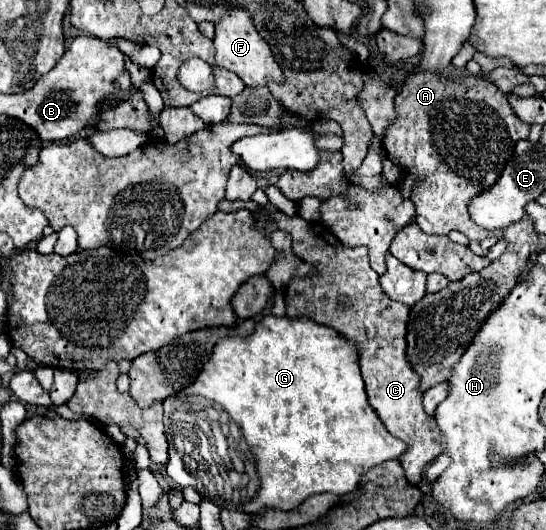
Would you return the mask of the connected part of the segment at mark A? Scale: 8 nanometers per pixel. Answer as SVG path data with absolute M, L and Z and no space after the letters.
M418 72L404 82L394 100L394 108L396 120L386 128L382 146L388 158L402 170L402 174L410 174L416 178L410 194L410 200L416 206L416 224L426 234L450 234L452 230L458 230L470 240L484 240L486 236L490 236L490 230L472 222L468 202L496 184L506 162L512 158L516 142L528 140L530 132L530 126L516 118L508 102L508 94L500 92L482 76L440 78L432 72Z

